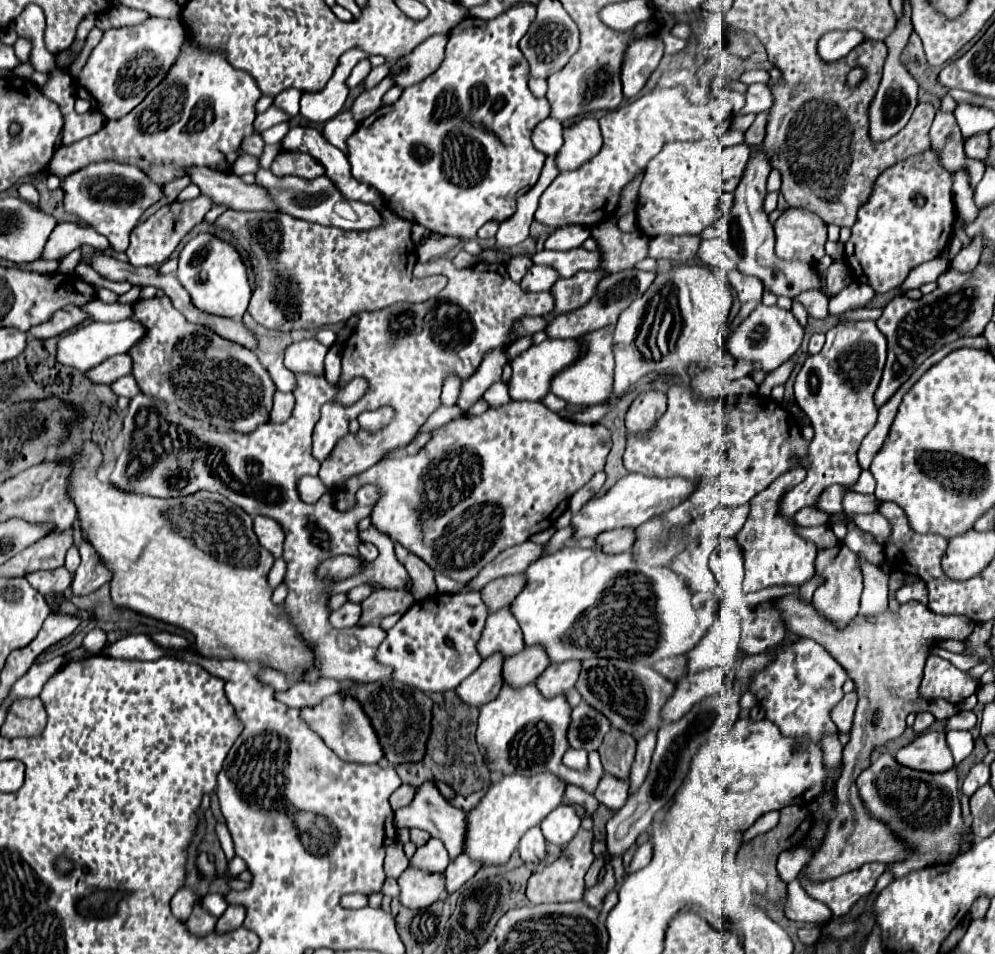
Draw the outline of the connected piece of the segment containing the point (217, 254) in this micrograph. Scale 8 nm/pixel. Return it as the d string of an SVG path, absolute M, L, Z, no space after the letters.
M209 232L191 238L179 254L177 278L183 284L183 288L187 288L193 304L199 306L199 310L225 318L235 318L235 320L243 318L251 298L249 276L241 254L229 242Z

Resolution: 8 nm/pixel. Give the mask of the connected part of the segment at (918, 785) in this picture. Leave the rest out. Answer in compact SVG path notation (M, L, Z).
M881 754L857 778L857 788L865 802L865 808L873 816L881 818L901 840L905 840L913 848L911 856L905 862L891 866L891 872L897 878L935 862L951 862L955 860L955 856L969 850L971 842L963 836L971 836L971 828L961 818L955 770L947 770L943 774L917 772L899 766L891 754Z

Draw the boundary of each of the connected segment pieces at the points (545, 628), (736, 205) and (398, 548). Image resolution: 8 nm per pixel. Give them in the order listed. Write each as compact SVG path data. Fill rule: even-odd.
M563 548L533 562L525 574L527 584L513 600L511 612L519 620L525 644L543 644L551 662L587 660L599 654L603 658L635 658L653 666L659 658L689 652L715 620L705 606L705 594L699 592L699 606L695 606L691 598L695 592L679 574L641 564L631 552L605 554Z
M757 150L755 156L749 160L749 164L747 164L747 168L745 168L745 174L743 174L743 180L739 182L739 186L737 186L737 190L735 190L733 208L731 208L727 214L723 214L721 220L719 220L723 252L737 264L737 270L739 270L739 272L761 278L761 282L765 284L765 290L771 292L771 294L775 294L775 296L793 298L793 296L799 296L801 292L807 292L807 290L819 290L819 292L823 292L825 296L831 296L831 294L827 294L827 290L823 290L821 272L819 272L815 266L811 266L811 264L807 264L807 262L781 260L781 258L775 256L775 250L773 250L773 224L769 222L769 214L763 210L763 198L765 198L765 194L767 194L765 182L767 182L769 172L771 172L769 160L765 158L765 154L761 154L761 150Z
M395 544L395 556L407 568L407 572L409 572L409 576L413 580L413 590L411 592L413 592L415 600L437 594L435 580L433 580L433 570L421 558L417 558L415 554L411 554L401 544Z

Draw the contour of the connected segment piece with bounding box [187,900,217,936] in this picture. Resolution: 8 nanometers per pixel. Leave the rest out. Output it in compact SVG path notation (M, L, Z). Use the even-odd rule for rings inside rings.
M200 900L188 918L187 926L189 926L189 930L191 930L193 934L205 936L205 934L209 934L211 930L215 930L215 922L217 922L217 918L215 918L213 914L207 914L207 910L202 908L202 901Z

